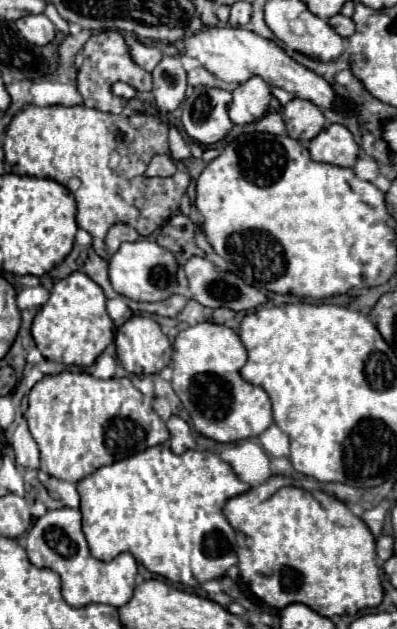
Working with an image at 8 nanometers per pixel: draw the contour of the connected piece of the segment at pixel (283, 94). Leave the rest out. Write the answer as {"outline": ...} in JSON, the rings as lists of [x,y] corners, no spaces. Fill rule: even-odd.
{"outline":[[[202,25],[200,31],[182,37],[182,43],[184,43],[184,49],[180,51],[180,55],[198,59],[202,63],[202,67],[206,67],[210,73],[214,73],[222,81],[242,83],[254,75],[260,75],[270,85],[272,95],[276,95],[276,99],[282,105],[290,103],[292,99],[308,99],[314,105],[318,105],[320,109],[328,109],[336,103],[336,95],[334,95],[330,83],[326,83],[320,75],[312,73],[304,65],[296,63],[274,41],[264,39],[248,29],[230,27],[230,25],[228,27]]]}

